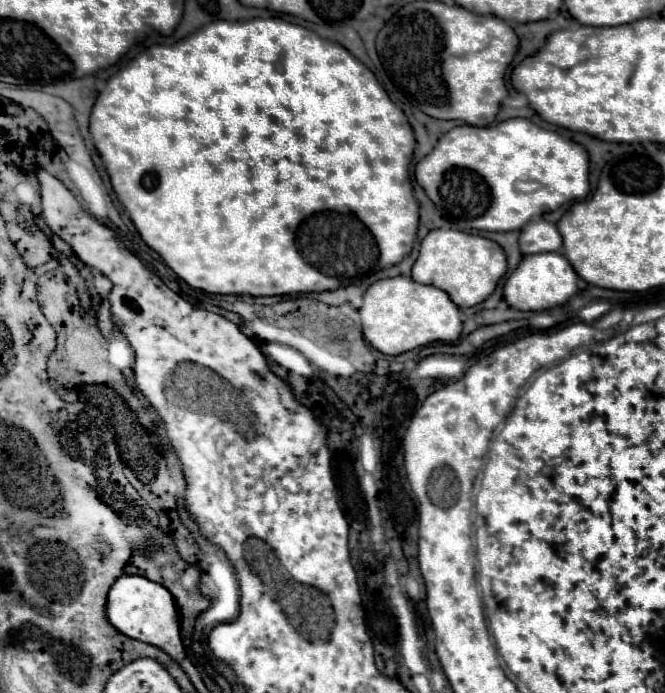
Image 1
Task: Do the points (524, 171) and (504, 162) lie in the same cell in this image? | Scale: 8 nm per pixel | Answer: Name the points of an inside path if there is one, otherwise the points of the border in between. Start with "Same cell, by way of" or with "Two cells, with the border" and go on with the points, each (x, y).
Same cell, by way of (514, 170)

